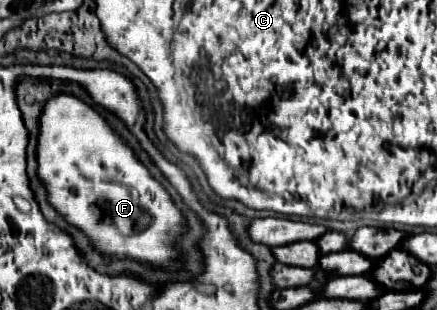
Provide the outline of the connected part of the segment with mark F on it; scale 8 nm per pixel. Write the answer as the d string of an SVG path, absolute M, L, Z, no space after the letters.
M59 95L47 101L41 113L41 135L37 147L39 177L49 189L49 203L75 227L81 227L103 253L111 257L133 257L157 265L175 265L171 243L185 229L183 215L173 205L165 187L151 177L137 155L113 133L105 119L89 105L71 95Z

